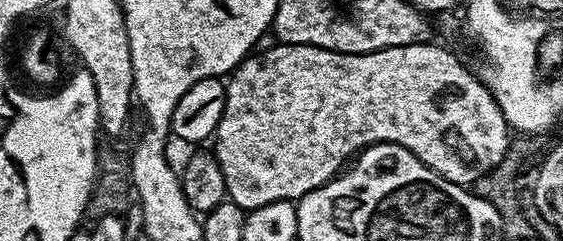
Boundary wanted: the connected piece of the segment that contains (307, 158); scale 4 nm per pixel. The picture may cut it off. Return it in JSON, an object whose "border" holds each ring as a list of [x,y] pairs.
{"border":[[[423,42],[408,46],[396,46],[395,48],[381,48],[375,52],[365,52],[364,54],[333,52],[307,44],[275,43],[274,48],[268,49],[267,52],[260,53],[261,51],[259,51],[257,54],[247,56],[233,72],[229,73],[224,114],[212,137],[212,151],[220,162],[220,170],[224,170],[224,182],[229,203],[249,210],[268,206],[268,202],[280,202],[281,200],[297,202],[302,199],[304,194],[308,194],[335,179],[343,171],[344,165],[342,163],[346,159],[349,161],[351,157],[361,153],[363,148],[371,144],[404,146],[412,155],[420,158],[420,162],[424,162],[424,166],[428,166],[445,180],[451,180],[453,184],[470,186],[483,175],[492,171],[505,158],[512,139],[512,130],[506,125],[506,119],[500,106],[494,101],[492,94],[486,89],[486,85],[482,83],[481,79],[475,73],[473,76],[448,49],[441,48],[440,45],[434,43]]]}

